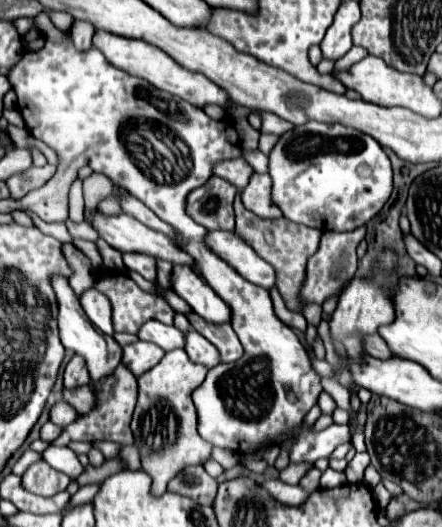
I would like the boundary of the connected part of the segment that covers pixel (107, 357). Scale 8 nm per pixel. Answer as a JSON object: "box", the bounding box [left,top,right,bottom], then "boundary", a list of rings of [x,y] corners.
{"box":[53,276,123,382],"boundary":[[[59,276],[53,278],[53,290],[55,290],[57,302],[59,302],[59,332],[61,332],[63,346],[87,362],[87,370],[89,370],[93,382],[101,382],[101,380],[113,376],[115,368],[121,364],[123,348],[117,344],[117,340],[113,336],[107,336],[107,334],[95,330],[95,326],[91,326],[89,318],[83,314],[79,298],[73,294],[73,290],[65,278],[59,278]]]}

